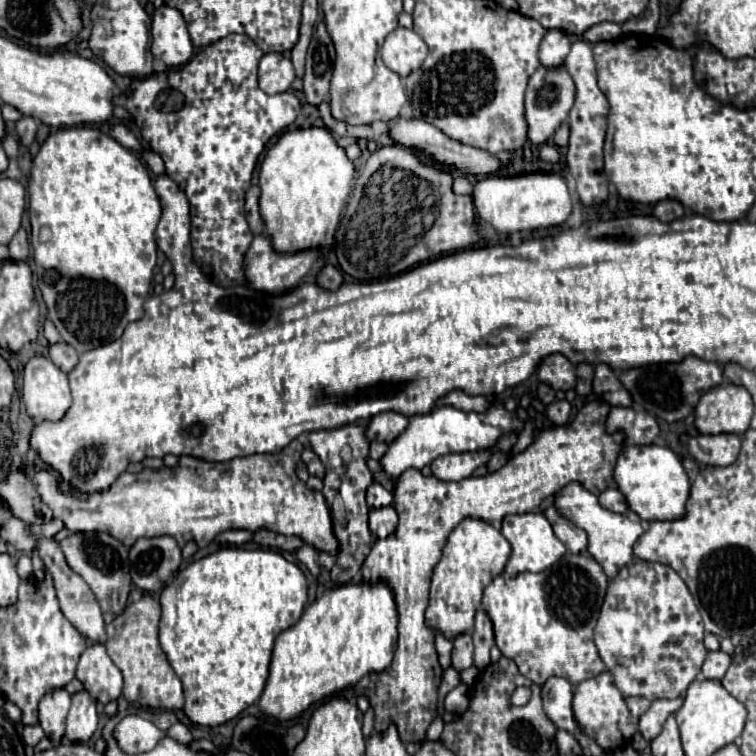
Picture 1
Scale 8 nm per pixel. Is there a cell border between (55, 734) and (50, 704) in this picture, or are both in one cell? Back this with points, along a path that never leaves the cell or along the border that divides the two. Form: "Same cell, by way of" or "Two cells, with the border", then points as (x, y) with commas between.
Same cell, by way of (55, 720)

